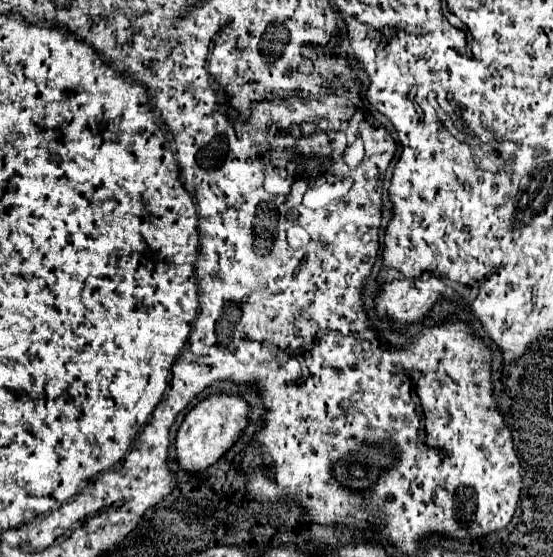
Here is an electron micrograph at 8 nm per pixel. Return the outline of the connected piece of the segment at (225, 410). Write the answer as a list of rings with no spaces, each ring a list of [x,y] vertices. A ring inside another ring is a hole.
[[[210,394],[208,398],[200,400],[184,418],[184,424],[178,430],[176,436],[176,454],[178,464],[184,470],[204,470],[212,466],[216,460],[220,460],[234,442],[242,436],[242,432],[248,426],[248,414],[250,406],[248,402],[238,394]]]

